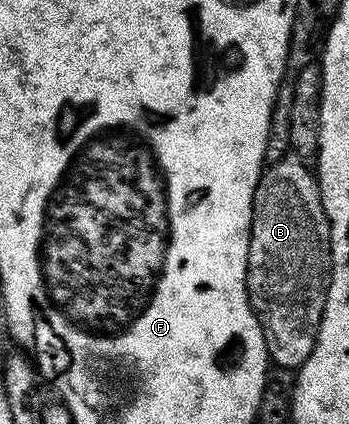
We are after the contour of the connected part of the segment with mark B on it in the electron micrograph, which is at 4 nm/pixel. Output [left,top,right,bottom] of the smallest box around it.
[248,153,332,369]

